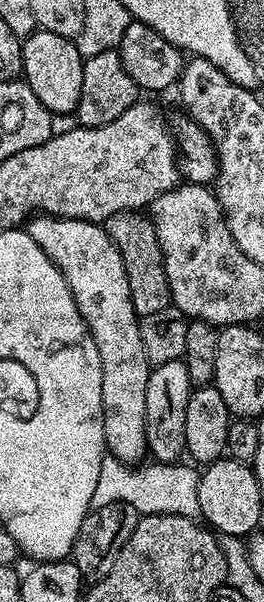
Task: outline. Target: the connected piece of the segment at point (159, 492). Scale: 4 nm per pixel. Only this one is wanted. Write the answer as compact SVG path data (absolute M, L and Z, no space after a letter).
M107 453L102 456L100 477L96 477L96 489L92 492L90 506L103 507L113 503L132 505L132 509L136 509L139 516L172 514L195 518L200 512L199 468L186 461L150 461L145 465L122 463L114 455Z

